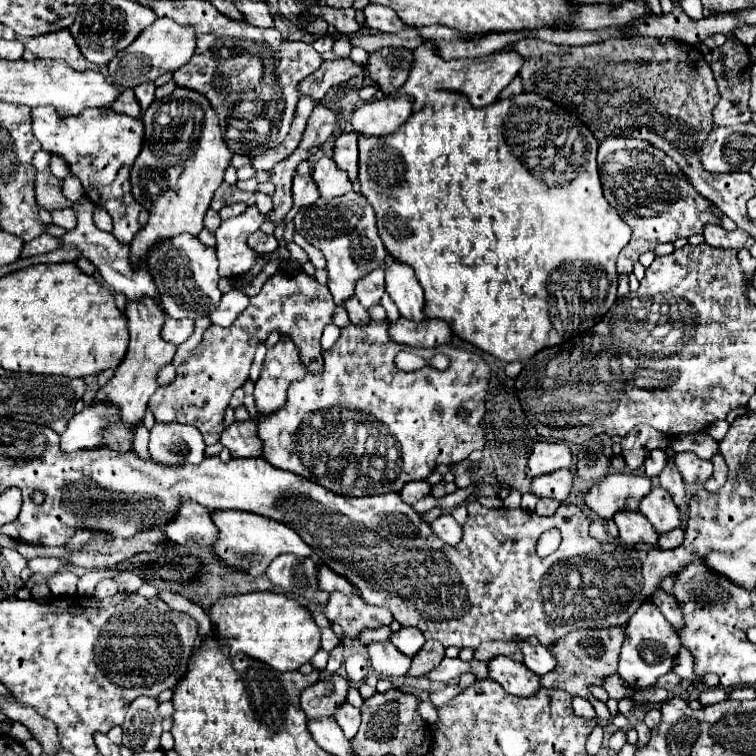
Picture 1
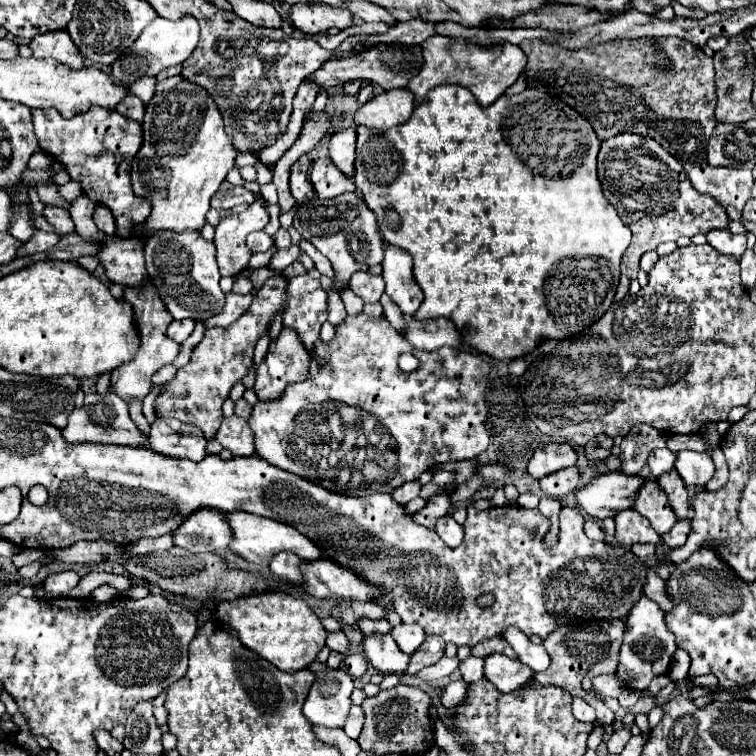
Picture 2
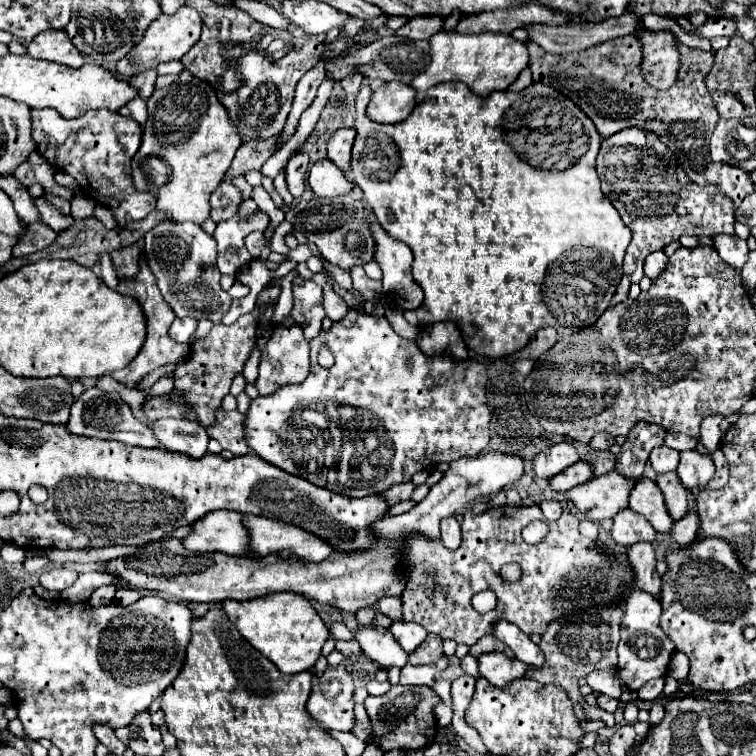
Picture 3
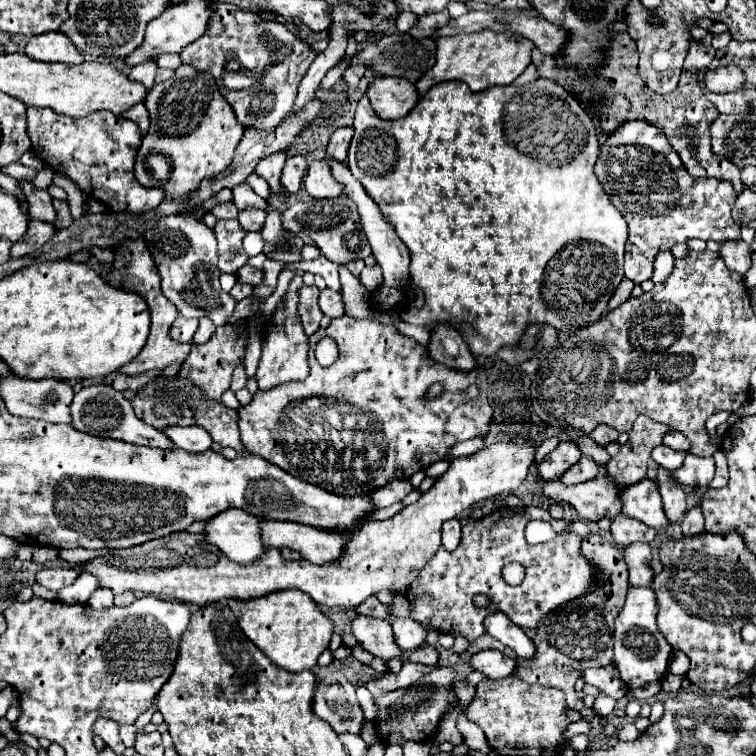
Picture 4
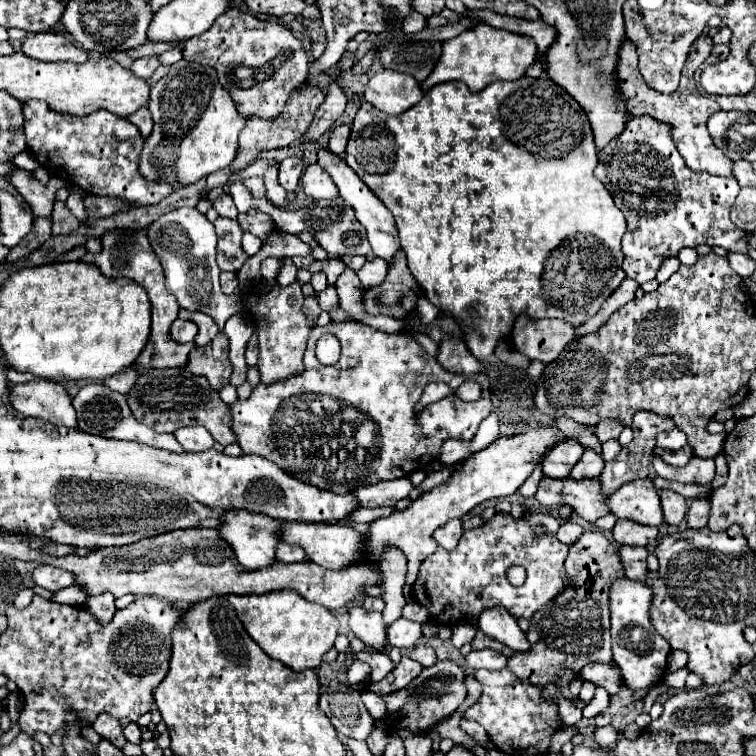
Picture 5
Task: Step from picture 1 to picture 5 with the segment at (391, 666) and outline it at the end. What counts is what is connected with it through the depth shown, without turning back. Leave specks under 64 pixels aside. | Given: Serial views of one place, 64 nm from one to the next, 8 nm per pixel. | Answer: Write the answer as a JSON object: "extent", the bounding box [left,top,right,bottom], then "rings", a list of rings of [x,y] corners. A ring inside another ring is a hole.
{"extent":[350,606,388,652],"rings":[[[360,606],[350,608],[350,628],[356,638],[360,638],[366,646],[374,648],[376,652],[386,652],[388,638],[386,638],[386,624],[382,614],[366,612]]]}

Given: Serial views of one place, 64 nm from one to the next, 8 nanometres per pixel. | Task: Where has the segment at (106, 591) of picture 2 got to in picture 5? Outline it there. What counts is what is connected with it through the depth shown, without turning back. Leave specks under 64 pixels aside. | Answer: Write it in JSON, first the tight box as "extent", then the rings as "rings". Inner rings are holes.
{"extent":[86,594,116,624],"rings":[[[98,594],[98,596],[90,596],[86,600],[86,608],[98,618],[98,622],[106,624],[108,620],[112,620],[116,606],[114,606],[114,596],[112,594]]]}

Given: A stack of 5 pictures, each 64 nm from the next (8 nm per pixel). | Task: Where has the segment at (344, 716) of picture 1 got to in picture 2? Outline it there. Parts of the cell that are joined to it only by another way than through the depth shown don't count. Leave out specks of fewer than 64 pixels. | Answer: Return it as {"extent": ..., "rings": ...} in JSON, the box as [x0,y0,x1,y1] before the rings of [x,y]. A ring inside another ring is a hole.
{"extent":[344,706,364,738],"rings":[[[352,706],[350,708],[350,714],[348,714],[346,722],[344,722],[344,732],[348,736],[356,738],[356,736],[360,736],[362,724],[364,724],[364,712],[362,712],[362,708],[360,706]]]}

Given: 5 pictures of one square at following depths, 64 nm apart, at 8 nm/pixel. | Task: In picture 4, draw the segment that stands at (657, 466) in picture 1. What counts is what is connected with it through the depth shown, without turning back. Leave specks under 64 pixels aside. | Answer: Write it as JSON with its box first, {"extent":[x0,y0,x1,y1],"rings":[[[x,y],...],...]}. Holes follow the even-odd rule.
{"extent":[652,446,686,472],"rings":[[[656,446],[656,448],[652,450],[652,460],[654,460],[660,468],[670,470],[670,472],[674,472],[676,468],[680,468],[680,464],[684,462],[684,456],[686,456],[686,452],[672,450],[672,448],[668,448],[668,446]]]}

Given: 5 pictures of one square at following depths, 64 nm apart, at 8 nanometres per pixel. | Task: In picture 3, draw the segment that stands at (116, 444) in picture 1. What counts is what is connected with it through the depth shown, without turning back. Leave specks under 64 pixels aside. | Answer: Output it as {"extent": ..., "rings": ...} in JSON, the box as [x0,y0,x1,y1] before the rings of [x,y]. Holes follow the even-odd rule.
{"extent":[112,258,188,388],"rings":[[[144,258],[140,262],[140,272],[136,274],[136,278],[120,280],[118,292],[124,296],[132,296],[140,304],[140,308],[146,316],[146,340],[144,340],[144,346],[140,348],[138,356],[126,368],[112,372],[112,378],[116,382],[124,384],[126,388],[138,388],[138,382],[146,374],[150,374],[152,370],[166,366],[166,364],[176,364],[180,358],[186,358],[188,356],[188,344],[178,344],[168,336],[166,324],[172,324],[172,310],[168,308],[168,304],[164,304],[164,298],[160,296],[160,290],[156,288],[156,280],[152,280],[152,274],[148,272],[148,264],[144,264]]]}

